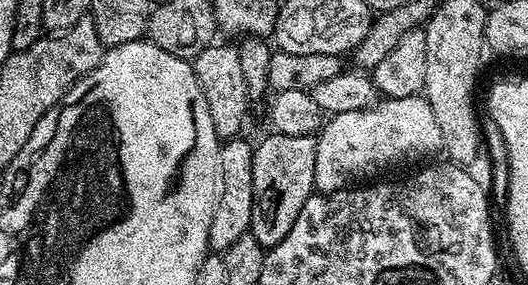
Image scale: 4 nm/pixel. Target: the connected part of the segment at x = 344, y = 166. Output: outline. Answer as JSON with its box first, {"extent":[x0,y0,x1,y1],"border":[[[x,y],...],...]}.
{"extent":[313,95,443,193],"border":[[[422,95],[409,99],[379,99],[361,111],[336,113],[319,130],[315,142],[317,163],[313,167],[313,179],[320,193],[332,193],[366,182],[371,179],[366,177],[390,165],[419,161],[443,149],[441,127],[437,127],[433,107],[429,107],[427,98]]]}

